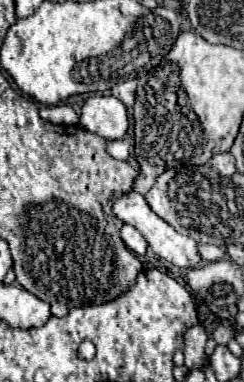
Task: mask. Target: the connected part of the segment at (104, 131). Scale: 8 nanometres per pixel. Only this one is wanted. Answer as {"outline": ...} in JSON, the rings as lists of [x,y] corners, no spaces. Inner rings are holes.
{"outline":[[[96,94],[84,102],[80,126],[106,140],[120,140],[128,132],[128,110],[118,98]]]}

